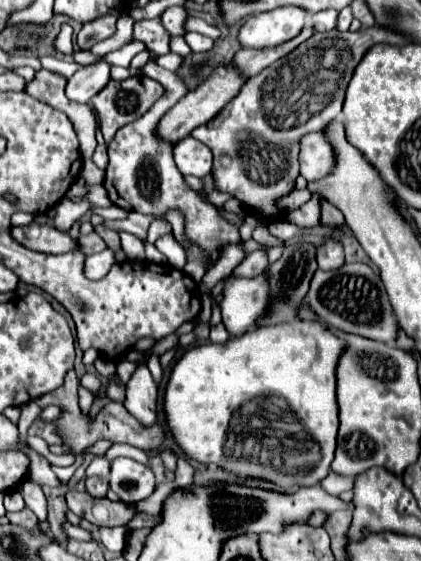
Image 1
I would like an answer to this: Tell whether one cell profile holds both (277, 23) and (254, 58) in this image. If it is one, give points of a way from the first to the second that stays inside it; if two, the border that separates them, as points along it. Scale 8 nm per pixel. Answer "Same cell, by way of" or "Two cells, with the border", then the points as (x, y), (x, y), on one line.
Two cells, with the border (242, 48), (266, 49), (267, 47), (276, 47), (296, 37), (306, 24)

